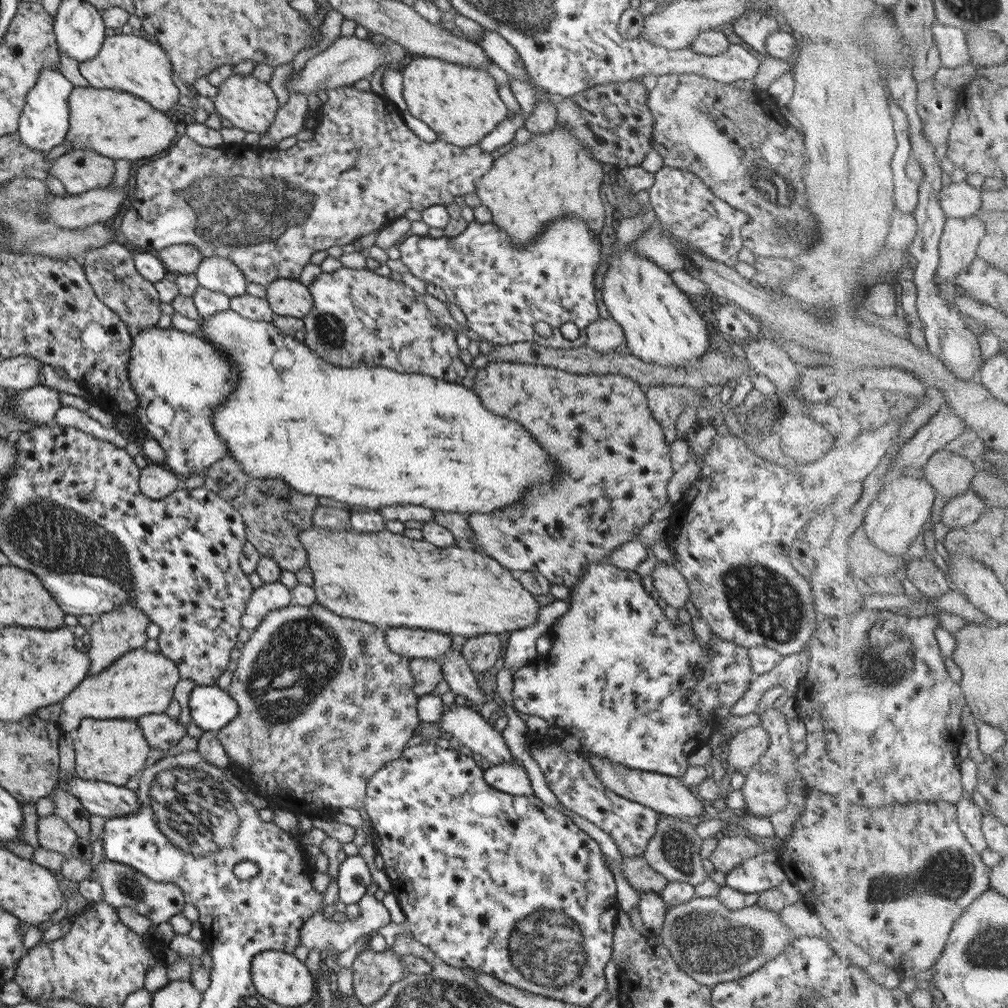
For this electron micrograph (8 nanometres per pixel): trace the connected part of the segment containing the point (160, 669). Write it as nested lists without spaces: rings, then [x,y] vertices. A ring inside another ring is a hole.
[[[136,648],[124,652],[113,664],[95,676],[86,676],[61,702],[57,725],[63,732],[73,732],[83,717],[95,719],[132,719],[144,714],[164,713],[173,696],[173,688],[179,680],[177,666],[159,652]]]

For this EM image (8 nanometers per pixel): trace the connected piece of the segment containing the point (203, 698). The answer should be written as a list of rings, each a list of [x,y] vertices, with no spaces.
[[[194,686],[188,696],[187,706],[190,720],[202,731],[217,732],[236,714],[236,702],[221,690],[213,686]]]

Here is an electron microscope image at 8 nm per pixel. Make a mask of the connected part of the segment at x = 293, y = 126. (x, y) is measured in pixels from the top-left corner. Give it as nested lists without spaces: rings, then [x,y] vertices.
[[[287,91],[287,101],[276,111],[273,122],[268,128],[268,133],[275,142],[288,136],[295,136],[304,130],[305,120],[309,111],[305,95],[299,95],[295,91]]]

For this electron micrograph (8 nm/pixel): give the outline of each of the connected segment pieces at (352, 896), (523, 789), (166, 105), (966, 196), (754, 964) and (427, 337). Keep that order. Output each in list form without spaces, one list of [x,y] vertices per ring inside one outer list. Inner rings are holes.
[[[360,855],[346,856],[338,866],[336,884],[338,900],[343,904],[356,903],[365,893],[365,888],[370,883],[367,865]]]
[[[503,761],[490,764],[487,769],[482,770],[482,777],[487,786],[511,796],[534,794],[526,772],[517,763]]]
[[[114,34],[103,39],[100,50],[91,60],[78,64],[80,76],[88,83],[88,87],[97,90],[119,90],[127,92],[136,98],[150,104],[152,108],[165,113],[177,103],[180,98],[177,88],[171,80],[172,66],[166,58],[166,53],[159,45],[153,44],[139,34]]]
[[[965,182],[951,183],[939,190],[937,198],[947,217],[973,216],[981,208],[981,190]]]
[[[694,897],[666,911],[658,936],[683,972],[711,987],[741,978],[775,958],[792,940],[788,939],[788,933],[775,911],[757,905],[729,910],[716,897]]]
[[[342,266],[330,273],[319,273],[306,287],[312,298],[312,307],[301,318],[305,335],[303,342],[327,362],[343,368],[379,365],[403,374],[442,378],[443,382],[466,382],[466,366],[459,359],[456,332],[433,317],[425,307],[422,296],[405,287],[403,283],[379,276],[367,268],[352,269]]]

